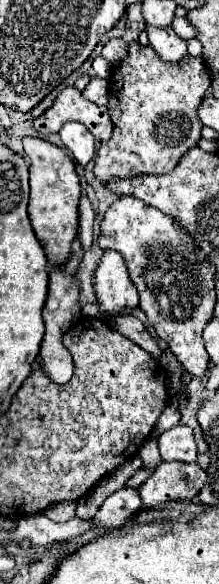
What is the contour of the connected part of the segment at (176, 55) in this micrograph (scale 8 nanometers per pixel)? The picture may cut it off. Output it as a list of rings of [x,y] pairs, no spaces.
[[[148,25],[146,27],[148,37],[150,37],[150,47],[156,51],[156,55],[164,61],[164,63],[178,63],[184,59],[184,55],[188,55],[188,47],[186,41],[182,41],[172,27],[168,29],[158,29]]]

